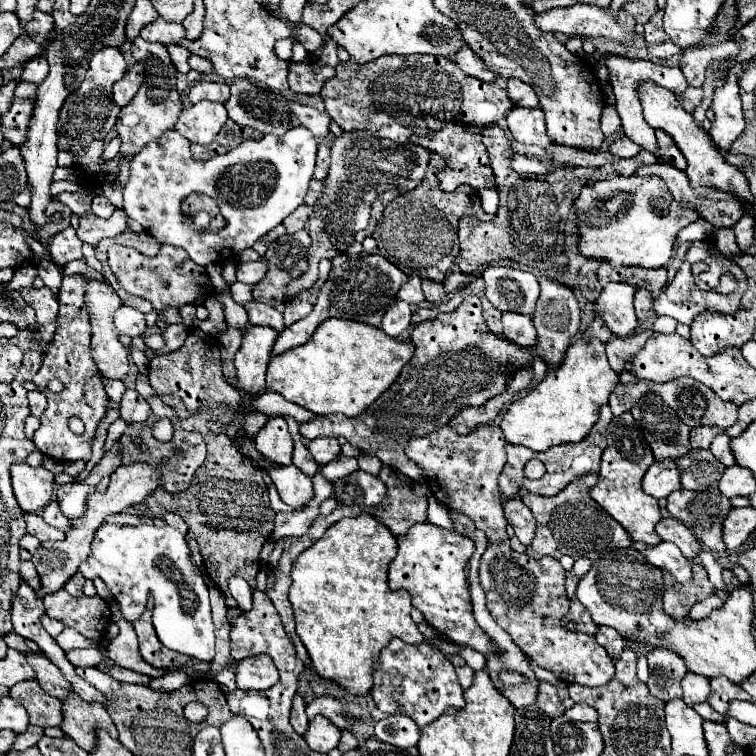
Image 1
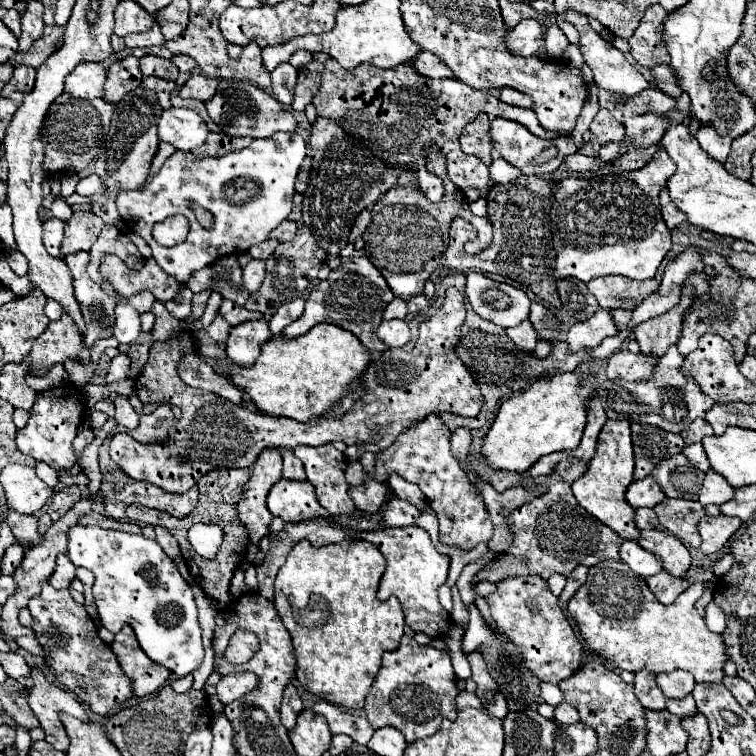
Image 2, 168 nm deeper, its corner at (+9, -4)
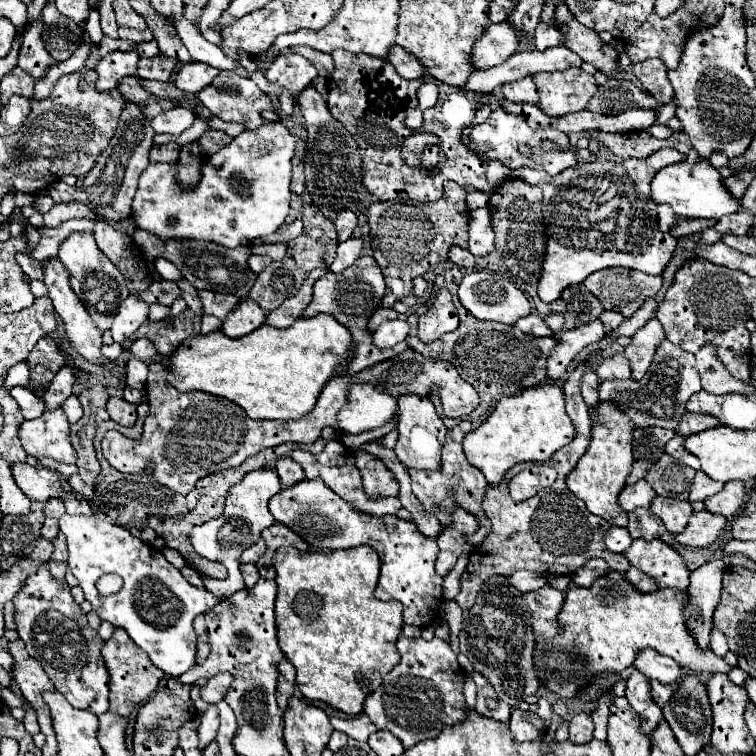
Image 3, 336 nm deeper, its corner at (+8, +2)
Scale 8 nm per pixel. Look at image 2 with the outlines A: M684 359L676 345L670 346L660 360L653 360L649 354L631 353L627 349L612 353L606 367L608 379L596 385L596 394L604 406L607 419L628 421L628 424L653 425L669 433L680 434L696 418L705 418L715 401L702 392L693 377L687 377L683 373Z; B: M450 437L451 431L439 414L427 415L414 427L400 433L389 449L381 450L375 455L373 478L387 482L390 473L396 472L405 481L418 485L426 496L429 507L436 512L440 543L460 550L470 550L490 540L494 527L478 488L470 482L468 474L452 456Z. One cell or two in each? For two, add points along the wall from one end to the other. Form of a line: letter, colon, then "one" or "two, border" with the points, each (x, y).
A: two, border (657, 360), (653, 371), (646, 379), (635, 381), (626, 381), (620, 378), (608, 379)
B: one

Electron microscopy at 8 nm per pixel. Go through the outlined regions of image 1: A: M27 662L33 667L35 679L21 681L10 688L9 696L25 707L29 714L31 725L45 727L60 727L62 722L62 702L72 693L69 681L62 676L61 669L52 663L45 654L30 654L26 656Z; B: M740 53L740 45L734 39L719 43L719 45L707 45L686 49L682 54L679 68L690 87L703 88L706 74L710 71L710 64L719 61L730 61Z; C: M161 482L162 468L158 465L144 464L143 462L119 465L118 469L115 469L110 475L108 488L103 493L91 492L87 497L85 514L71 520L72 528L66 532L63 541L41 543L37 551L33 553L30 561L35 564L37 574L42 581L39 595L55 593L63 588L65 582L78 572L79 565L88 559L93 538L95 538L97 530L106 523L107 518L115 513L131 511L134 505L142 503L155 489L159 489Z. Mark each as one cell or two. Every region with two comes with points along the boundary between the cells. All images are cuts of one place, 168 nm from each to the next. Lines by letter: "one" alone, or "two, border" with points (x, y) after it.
A: two, border (35, 678), (36, 682), (46, 692), (55, 696), (61, 702)
B: one
C: one

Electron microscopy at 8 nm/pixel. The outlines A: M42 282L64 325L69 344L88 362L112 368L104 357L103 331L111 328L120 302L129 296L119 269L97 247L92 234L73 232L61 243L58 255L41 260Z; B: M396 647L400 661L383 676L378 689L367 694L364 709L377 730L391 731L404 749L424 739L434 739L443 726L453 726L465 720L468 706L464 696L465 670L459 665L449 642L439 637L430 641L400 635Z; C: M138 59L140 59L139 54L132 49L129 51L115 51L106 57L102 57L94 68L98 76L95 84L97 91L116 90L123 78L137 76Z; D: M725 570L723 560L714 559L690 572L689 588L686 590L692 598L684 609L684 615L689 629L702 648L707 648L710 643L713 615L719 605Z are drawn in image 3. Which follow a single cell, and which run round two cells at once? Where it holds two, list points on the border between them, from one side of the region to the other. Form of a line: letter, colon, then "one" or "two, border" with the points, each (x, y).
A: two, border (55, 256), (69, 273), (70, 288), (102, 332)
B: one
C: one
D: one

